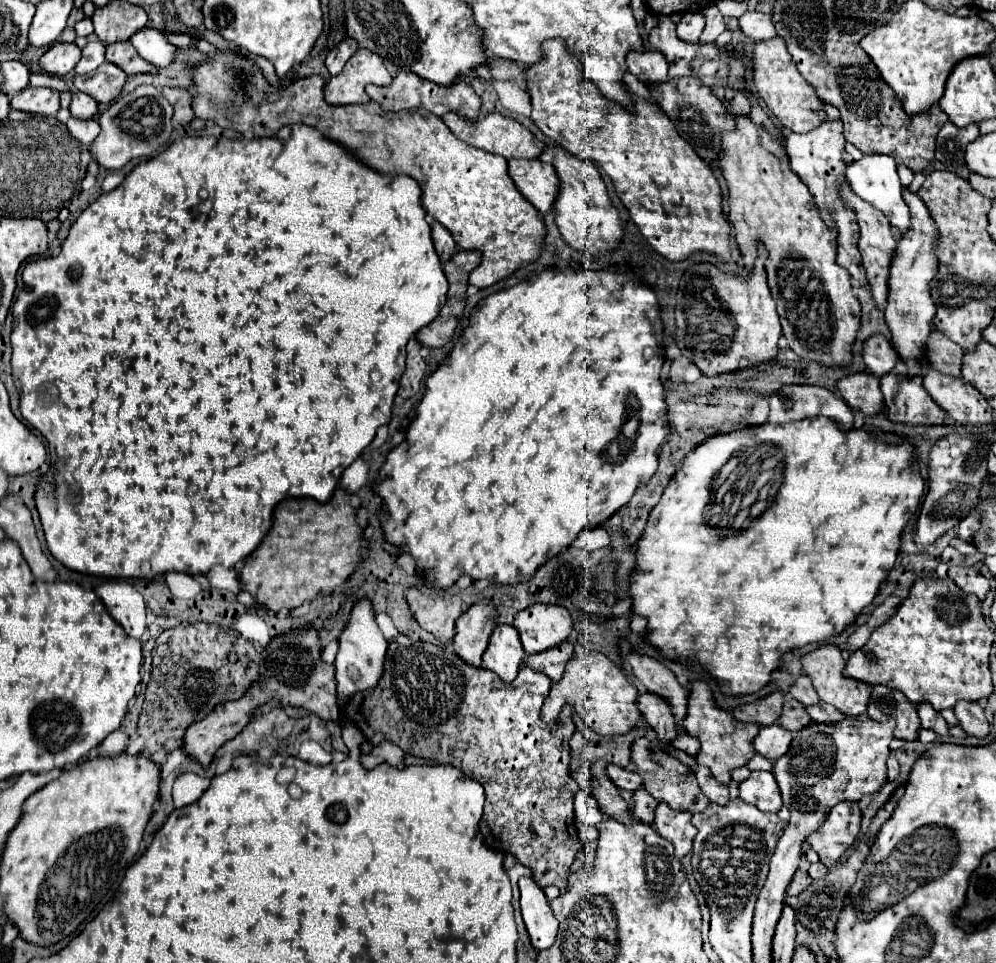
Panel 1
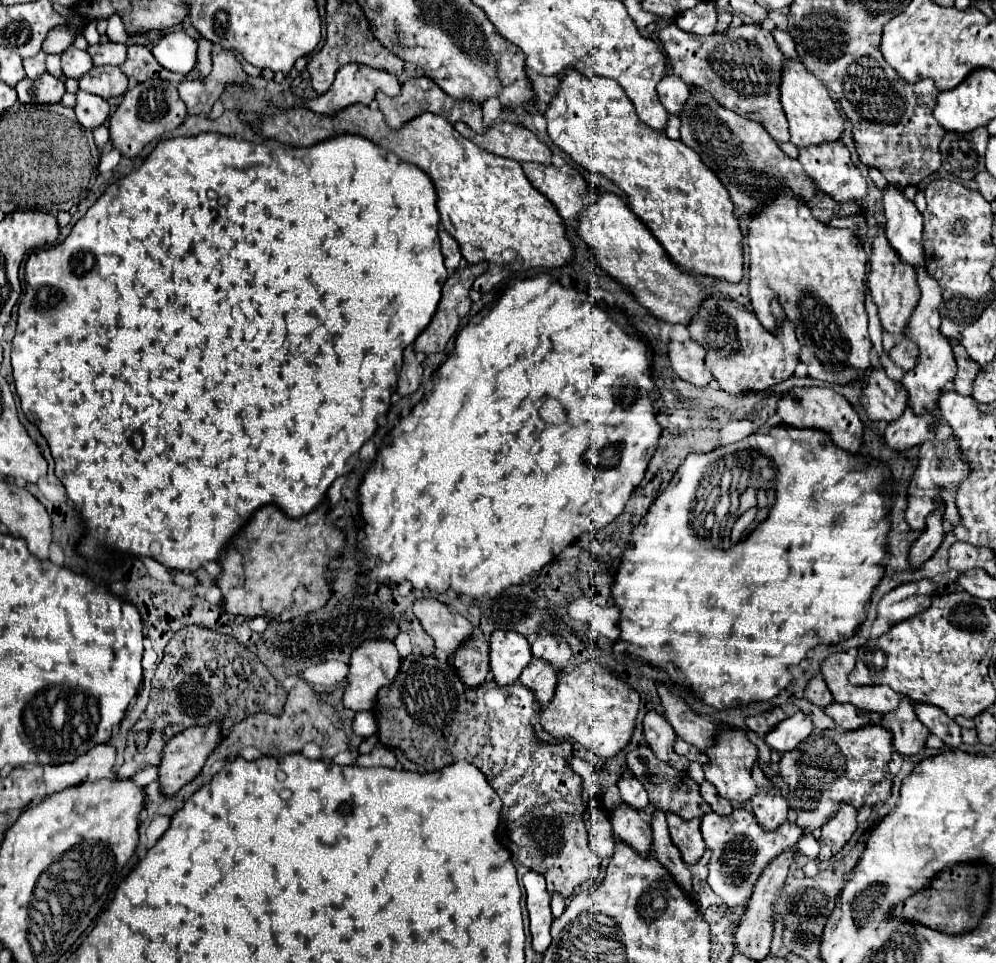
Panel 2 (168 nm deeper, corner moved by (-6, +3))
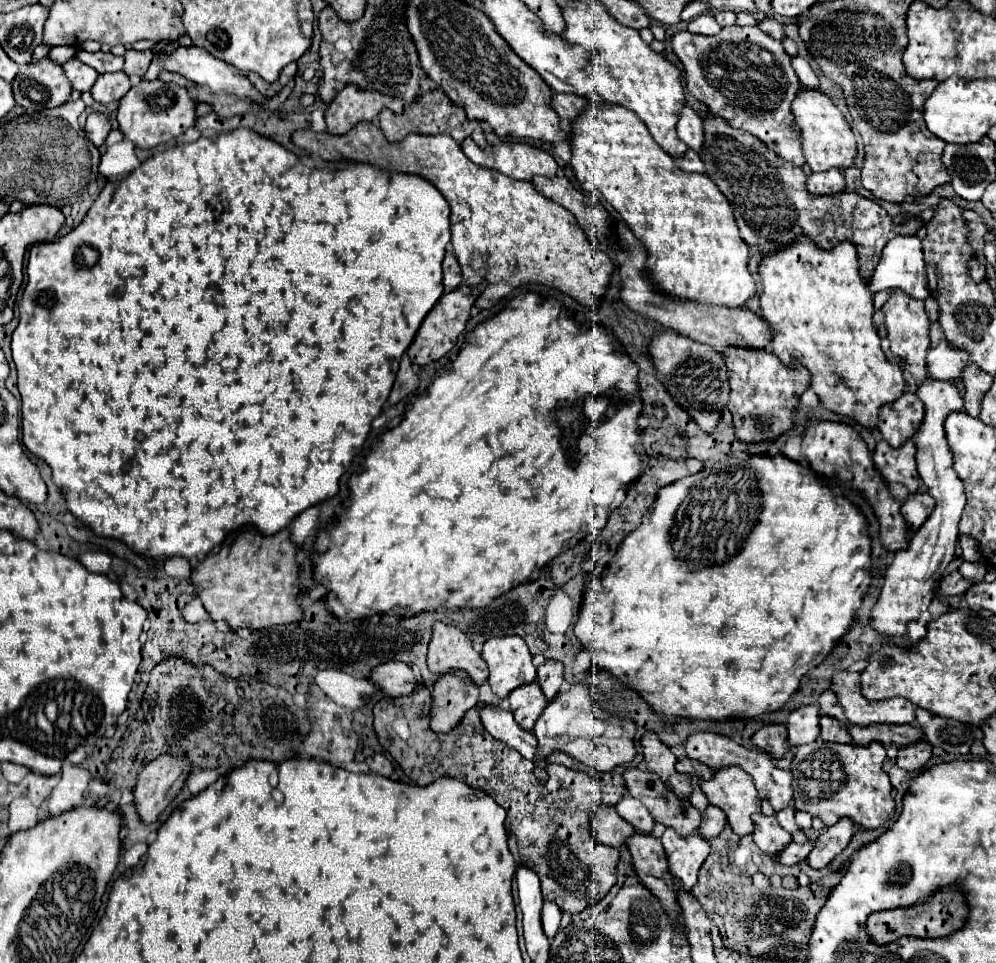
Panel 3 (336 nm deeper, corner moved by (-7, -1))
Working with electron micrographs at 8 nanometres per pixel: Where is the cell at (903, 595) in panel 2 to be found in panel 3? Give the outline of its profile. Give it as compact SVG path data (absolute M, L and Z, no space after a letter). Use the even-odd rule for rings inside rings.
M958 571L950 573L946 579L940 581L940 593L936 589L936 595L962 595L964 591L968 591L974 585L972 579L964 579Z

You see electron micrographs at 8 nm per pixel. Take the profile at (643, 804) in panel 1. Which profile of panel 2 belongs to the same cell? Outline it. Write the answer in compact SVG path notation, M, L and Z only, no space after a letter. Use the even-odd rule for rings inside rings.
M657 811L651 817L651 829L653 829L653 849L657 859L673 873L675 881L689 893L695 897L695 891L691 887L691 873L687 869L687 865L681 859L681 853L677 851L677 847L673 845L673 841L669 839L669 827L665 823L665 813Z

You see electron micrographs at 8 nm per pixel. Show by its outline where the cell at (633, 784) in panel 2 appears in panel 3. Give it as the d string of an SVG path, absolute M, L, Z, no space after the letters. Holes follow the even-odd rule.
M624 795L622 799L620 799L620 803L616 805L616 809L618 809L618 815L622 817L622 819L626 819L630 825L634 825L634 829L638 831L638 833L648 833L648 835L652 835L652 829L654 829L654 819L652 819L652 815L648 813L648 809L638 801L638 799L634 799L634 797L630 797L630 795Z

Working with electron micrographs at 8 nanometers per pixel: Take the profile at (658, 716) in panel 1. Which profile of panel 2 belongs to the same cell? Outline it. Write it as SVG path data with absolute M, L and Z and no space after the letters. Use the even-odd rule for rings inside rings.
M651 709L643 721L643 733L645 733L647 745L655 751L655 755L661 761L673 765L675 769L687 769L689 767L689 759L681 757L673 751L673 743L675 743L677 735L675 735L673 727L667 723L667 719L663 717L663 713Z

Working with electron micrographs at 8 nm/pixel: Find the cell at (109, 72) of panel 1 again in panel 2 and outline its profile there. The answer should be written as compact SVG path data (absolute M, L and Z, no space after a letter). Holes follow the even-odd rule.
M93 67L85 73L83 79L79 79L79 89L101 95L103 99L109 97L121 97L127 91L129 79L121 73L119 67Z

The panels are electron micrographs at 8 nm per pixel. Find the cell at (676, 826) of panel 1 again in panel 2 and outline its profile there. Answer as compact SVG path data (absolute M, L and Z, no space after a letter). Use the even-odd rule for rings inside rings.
M667 813L667 823L669 823L669 833L673 843L677 845L677 849L683 855L685 863L697 863L699 857L705 851L705 841L701 837L701 829L699 829L699 819L681 819L679 815Z

